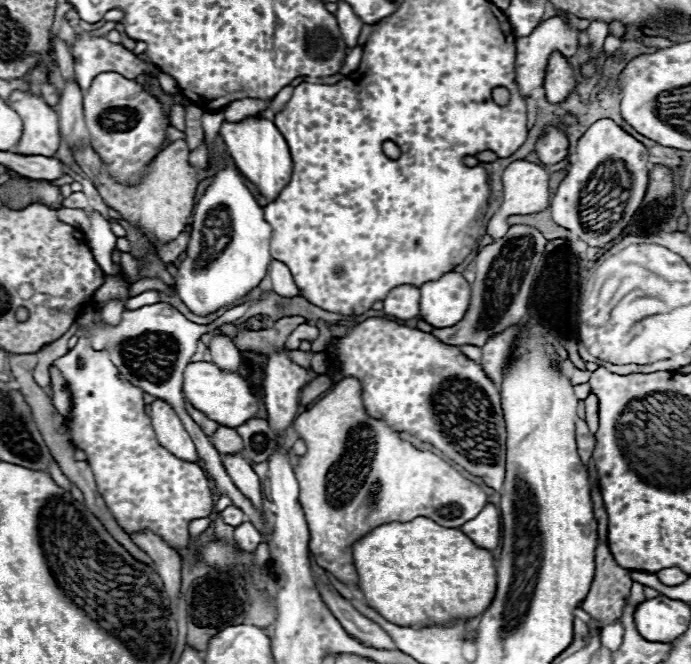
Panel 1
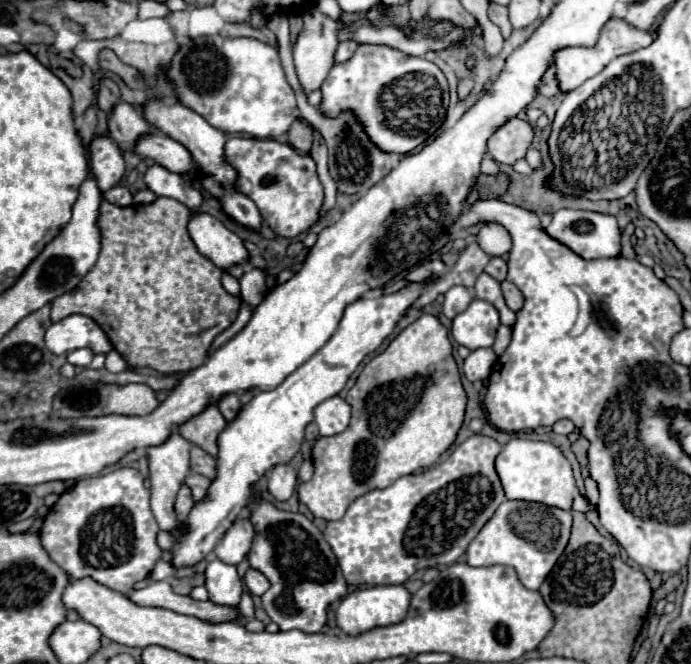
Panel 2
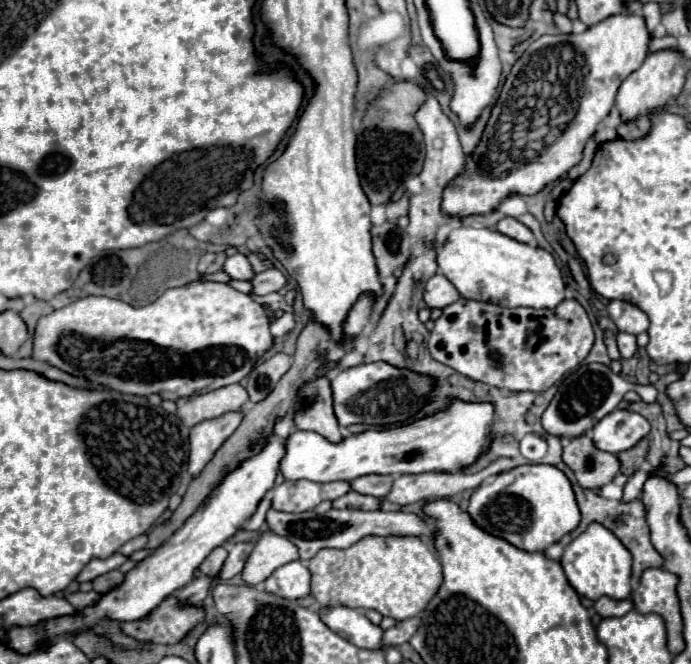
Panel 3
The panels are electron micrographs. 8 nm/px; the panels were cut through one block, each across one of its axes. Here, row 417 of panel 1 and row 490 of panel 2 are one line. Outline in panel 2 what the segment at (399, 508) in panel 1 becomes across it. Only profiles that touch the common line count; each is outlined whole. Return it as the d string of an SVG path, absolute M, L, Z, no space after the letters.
M422 314L414 324L404 328L382 354L374 356L364 366L354 388L348 392L346 402L352 406L350 426L332 438L316 440L312 450L314 476L310 482L298 486L298 500L304 502L314 516L324 520L340 520L348 504L358 496L374 488L386 488L396 478L412 474L418 468L432 466L456 440L464 420L466 394L460 384L460 374L452 358L452 344L444 324L432 314Z

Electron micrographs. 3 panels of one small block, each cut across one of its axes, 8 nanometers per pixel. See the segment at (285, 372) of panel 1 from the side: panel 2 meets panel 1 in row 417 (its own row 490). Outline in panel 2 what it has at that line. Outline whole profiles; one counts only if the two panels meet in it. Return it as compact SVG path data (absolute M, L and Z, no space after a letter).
M280 464L274 466L268 474L268 492L274 496L278 502L286 502L294 492L298 484L298 474L290 464Z

